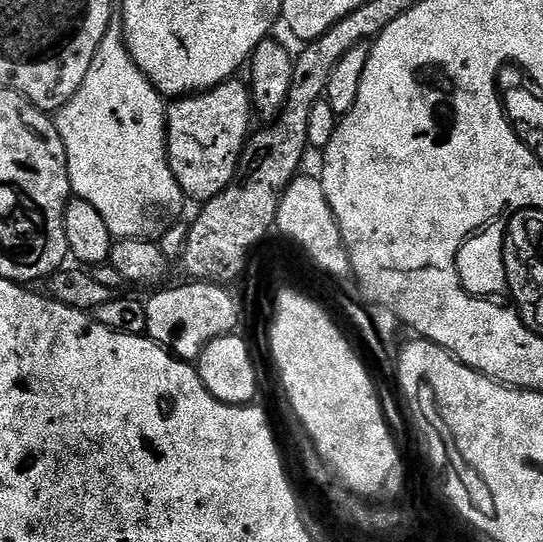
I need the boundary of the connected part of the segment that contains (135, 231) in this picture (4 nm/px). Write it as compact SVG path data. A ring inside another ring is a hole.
M113 21L97 45L89 73L81 89L54 116L55 128L65 145L67 172L74 198L89 201L101 213L112 240L160 238L167 215L175 215L185 204L185 196L167 160L167 108L164 96L141 73L127 48L122 22Z

